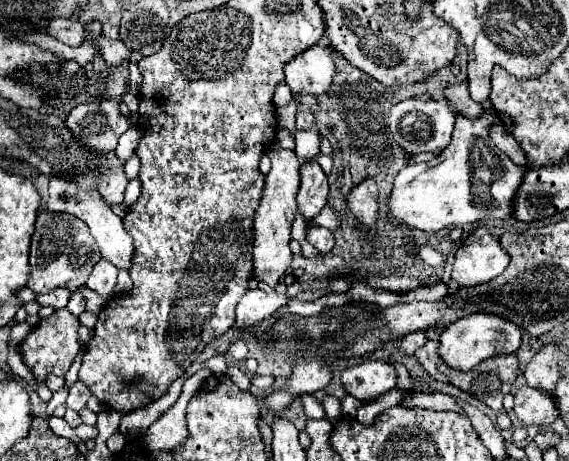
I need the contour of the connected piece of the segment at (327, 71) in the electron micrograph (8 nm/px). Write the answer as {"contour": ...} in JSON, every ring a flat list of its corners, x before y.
{"contour":[[311,46,285,64,285,82,293,92,325,94,335,74,335,62,329,48]]}

